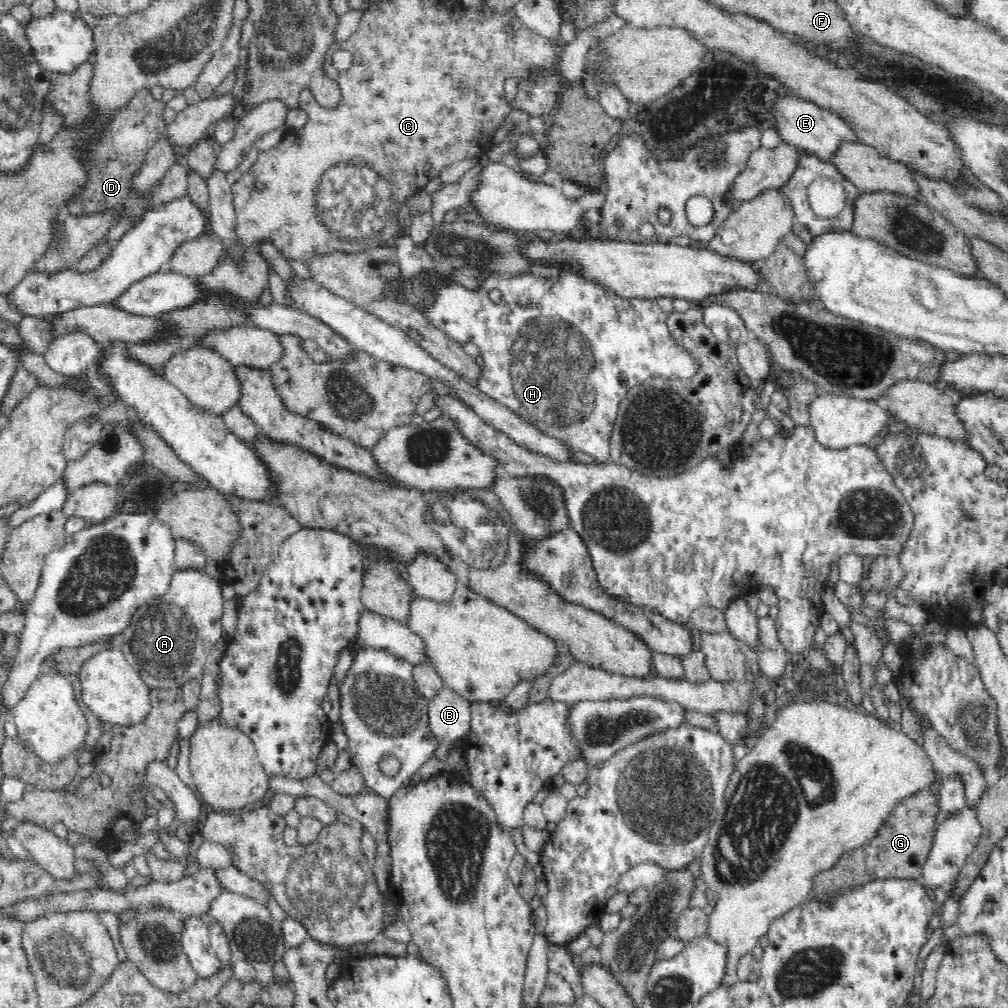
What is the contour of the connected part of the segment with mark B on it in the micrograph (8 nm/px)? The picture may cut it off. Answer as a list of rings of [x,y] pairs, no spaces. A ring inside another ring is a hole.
[[[440,690],[427,704],[430,733],[440,740],[440,744],[448,742],[450,745],[465,740],[472,729],[471,708],[472,702],[454,690]]]

